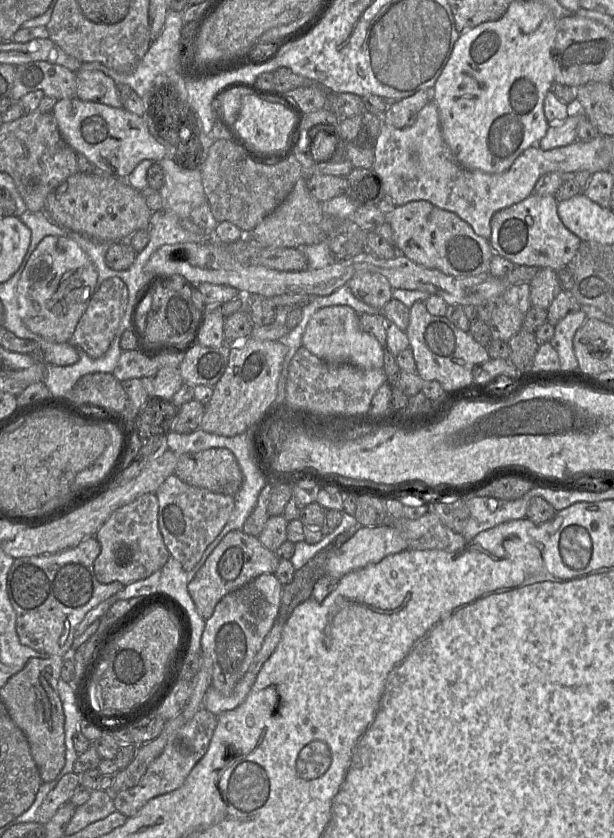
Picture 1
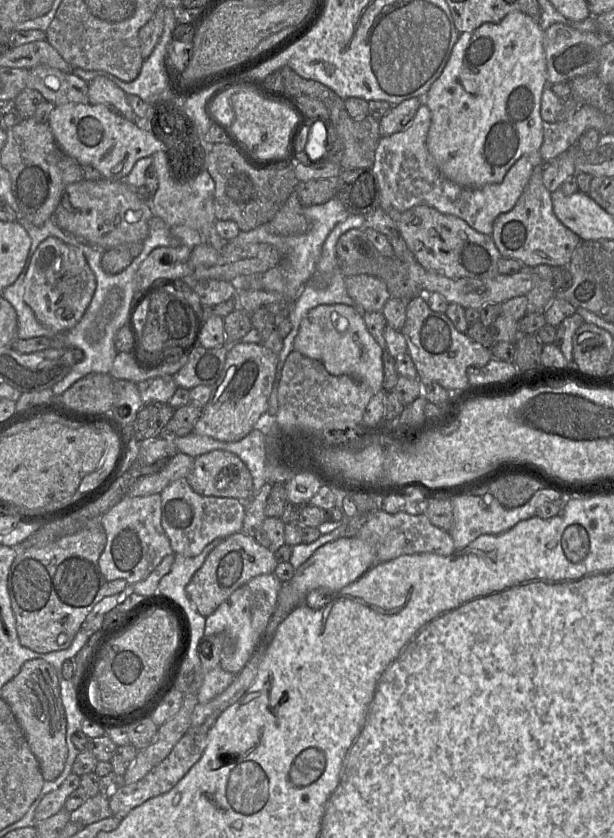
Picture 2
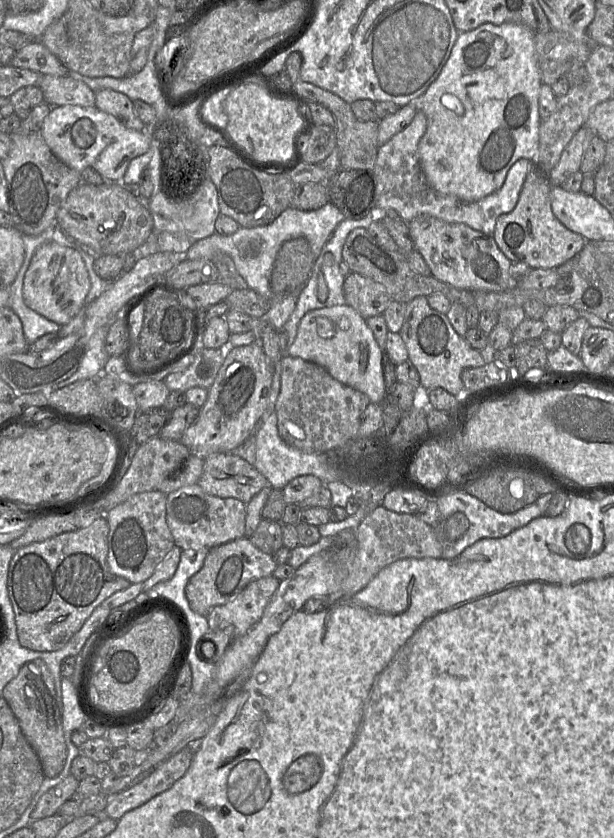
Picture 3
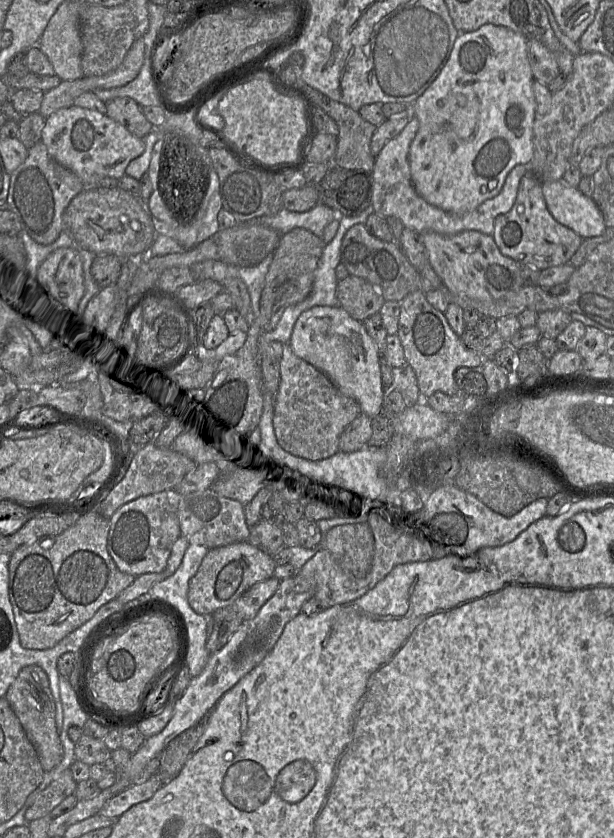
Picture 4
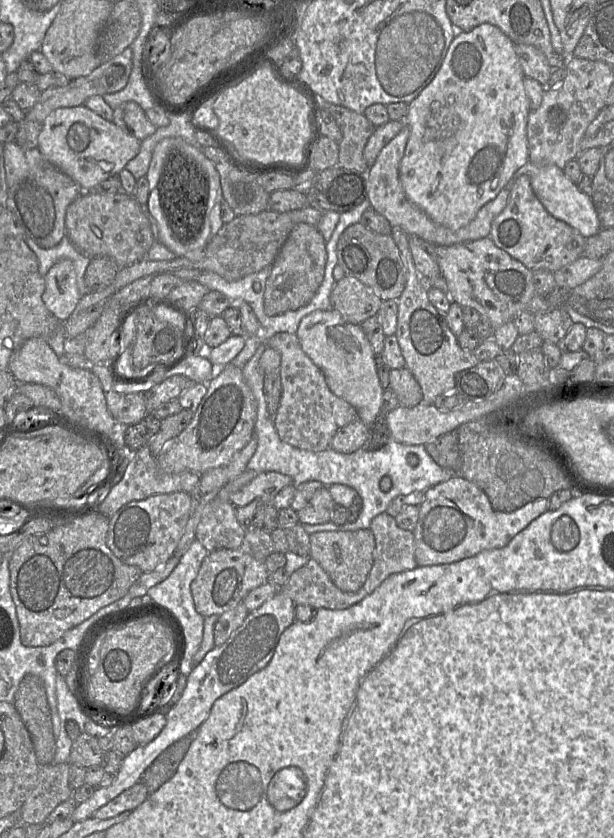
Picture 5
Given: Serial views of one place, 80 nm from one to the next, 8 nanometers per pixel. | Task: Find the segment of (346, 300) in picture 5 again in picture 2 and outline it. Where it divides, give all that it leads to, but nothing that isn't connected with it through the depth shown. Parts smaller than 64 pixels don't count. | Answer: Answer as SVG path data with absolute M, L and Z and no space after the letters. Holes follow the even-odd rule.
M360 274L345 278L349 296L356 307L364 312L381 312L391 298L385 282L376 276Z

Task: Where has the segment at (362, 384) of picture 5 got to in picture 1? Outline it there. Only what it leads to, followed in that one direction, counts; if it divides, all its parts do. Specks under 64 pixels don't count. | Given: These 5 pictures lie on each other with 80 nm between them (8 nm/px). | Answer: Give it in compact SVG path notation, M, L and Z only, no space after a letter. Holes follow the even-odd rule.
M346 305L328 306L316 311L305 329L302 346L328 363L351 364L362 369L384 366L384 347L361 328L359 314Z

